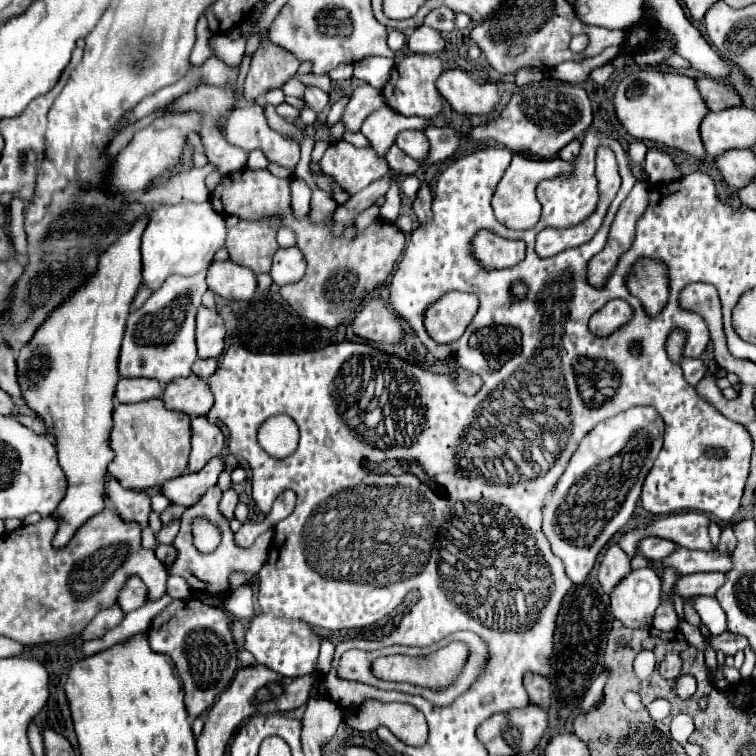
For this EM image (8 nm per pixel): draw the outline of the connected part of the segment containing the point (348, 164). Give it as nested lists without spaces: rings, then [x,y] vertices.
[[[343,139],[335,145],[329,145],[327,153],[319,161],[319,167],[323,173],[331,173],[337,185],[349,195],[355,195],[389,171],[387,161],[379,157],[375,149],[359,149]]]

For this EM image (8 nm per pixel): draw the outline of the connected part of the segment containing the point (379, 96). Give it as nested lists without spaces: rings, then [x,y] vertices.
[[[361,85],[349,95],[349,103],[341,115],[341,123],[347,131],[361,131],[361,123],[365,117],[377,109],[385,107],[385,99],[381,89],[375,89],[371,85]]]

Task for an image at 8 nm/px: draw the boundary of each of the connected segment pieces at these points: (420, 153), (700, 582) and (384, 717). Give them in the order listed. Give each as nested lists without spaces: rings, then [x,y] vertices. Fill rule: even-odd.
[[[401,131],[395,139],[399,149],[403,149],[415,161],[423,161],[429,153],[429,141],[423,131]]]
[[[693,573],[683,575],[677,583],[677,591],[681,597],[689,595],[715,595],[717,589],[725,583],[725,573]]]
[[[371,701],[357,711],[346,711],[345,722],[357,731],[375,731],[385,725],[399,741],[411,747],[427,743],[427,721],[413,705]]]

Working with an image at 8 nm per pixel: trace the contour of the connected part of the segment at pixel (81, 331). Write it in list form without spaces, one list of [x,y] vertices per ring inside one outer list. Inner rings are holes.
[[[141,217],[135,227],[123,235],[115,247],[111,245],[101,257],[95,275],[75,293],[71,295],[59,309],[55,309],[49,319],[37,329],[35,337],[29,345],[19,351],[19,385],[23,389],[23,399],[27,405],[39,413],[39,417],[49,427],[49,433],[57,441],[59,465],[67,475],[67,493],[59,503],[53,515],[59,517],[59,531],[55,533],[53,545],[65,547],[75,531],[93,515],[105,509],[105,483],[103,477],[107,473],[107,465],[113,459],[113,451],[109,445],[109,435],[113,427],[113,397],[115,383],[119,381],[117,373],[117,357],[121,349],[121,339],[125,331],[125,321],[131,311],[131,301],[141,285],[141,235],[145,231],[147,219]]]

